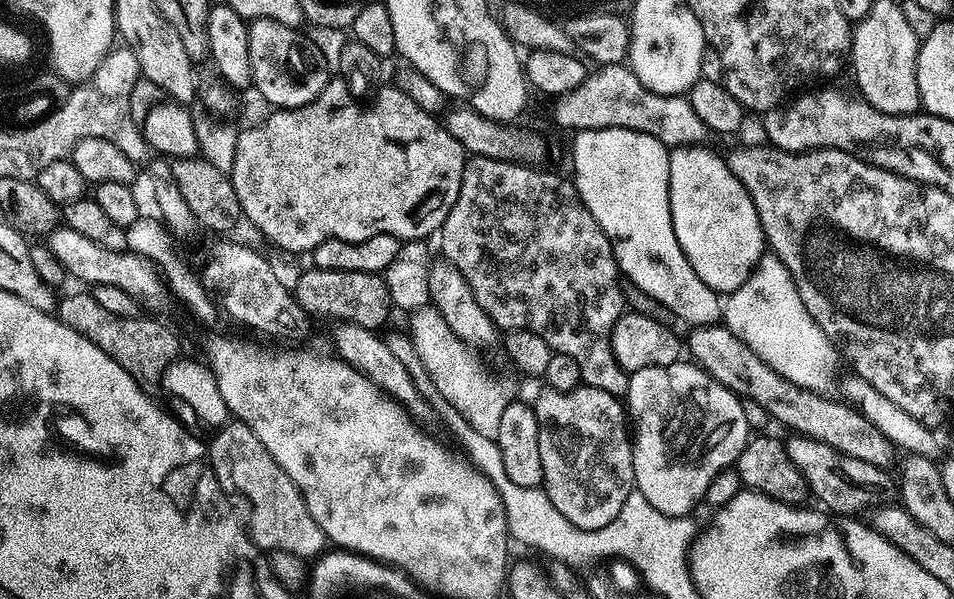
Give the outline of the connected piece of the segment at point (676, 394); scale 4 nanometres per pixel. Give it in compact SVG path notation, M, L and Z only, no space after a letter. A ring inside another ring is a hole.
M677 362L670 366L650 366L646 370L638 370L637 372L631 373L628 377L626 412L630 417L631 427L634 429L632 457L634 458L634 478L636 479L635 491L640 492L642 498L646 498L646 502L650 502L650 506L654 506L654 510L662 510L662 514L666 514L667 516L688 516L691 513L691 508L696 503L699 505L703 501L704 495L706 494L706 486L710 486L714 474L718 474L723 468L733 467L750 439L748 416L744 413L743 406L745 407L745 405L742 403L741 397L737 396L735 392L731 392L726 386L718 383L699 364L695 362L684 363Z

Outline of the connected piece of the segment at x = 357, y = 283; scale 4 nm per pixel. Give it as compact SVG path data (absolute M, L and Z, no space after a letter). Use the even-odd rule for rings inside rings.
M309 267L309 272L304 272L294 284L294 297L301 310L309 317L317 316L320 320L336 320L340 324L350 323L358 326L380 330L380 327L388 320L388 315L394 312L392 299L386 290L383 275L374 272L343 272L342 270L322 270L321 268Z

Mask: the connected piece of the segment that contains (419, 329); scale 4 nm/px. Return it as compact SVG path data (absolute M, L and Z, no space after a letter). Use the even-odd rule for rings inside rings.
M433 306L420 308L411 313L407 320L407 333L412 339L414 350L418 350L418 358L422 358L422 366L426 366L434 386L438 386L439 392L458 409L458 414L462 414L466 422L470 422L470 426L474 426L474 430L495 440L502 414L514 399L513 393L508 393L484 372L482 365L476 364L475 358L472 357L473 351L450 330L439 310Z

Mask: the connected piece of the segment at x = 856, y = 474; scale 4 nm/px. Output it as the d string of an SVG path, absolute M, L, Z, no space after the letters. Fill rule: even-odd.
M789 435L783 441L786 454L790 458L790 462L794 462L794 466L802 474L802 478L808 484L809 493L813 497L817 496L821 500L823 507L832 514L856 514L859 508L865 510L871 509L873 506L879 506L889 499L888 496L894 492L894 480L888 477L889 473L885 469L878 466L870 466L870 462L858 462L858 458L850 458L846 454L842 454L838 450L834 450L834 446L826 446L826 442L818 442L809 436Z

